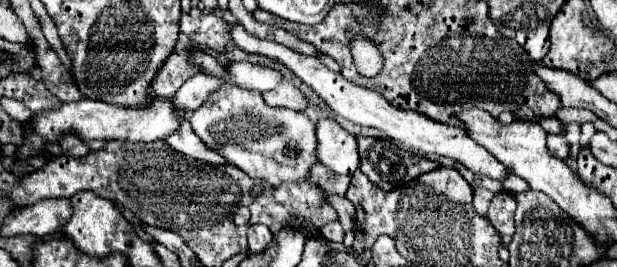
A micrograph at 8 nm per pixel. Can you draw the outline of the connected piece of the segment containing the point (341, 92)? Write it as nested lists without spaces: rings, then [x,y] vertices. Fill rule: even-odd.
[[[227,23],[229,35],[235,43],[235,47],[239,47],[241,51],[249,53],[249,55],[263,55],[269,57],[277,63],[281,63],[283,67],[287,67],[293,75],[297,75],[305,85],[309,85],[329,107],[333,113],[337,113],[339,117],[345,117],[357,125],[365,125],[365,127],[375,127],[379,131],[383,131],[385,135],[389,135],[391,139],[399,141],[403,147],[411,147],[413,153],[427,153],[427,155],[439,155],[439,157],[449,157],[453,161],[459,161],[461,165],[465,165],[471,173],[475,175],[485,175],[497,181],[505,181],[509,177],[507,167],[497,161],[497,157],[493,157],[485,147],[477,145],[461,127],[455,125],[445,125],[439,121],[433,121],[429,117],[421,117],[421,113],[405,113],[401,109],[393,109],[393,105],[389,105],[389,101],[381,99],[375,91],[359,87],[351,81],[347,81],[341,73],[333,73],[329,71],[317,57],[309,57],[309,55],[301,55],[295,53],[279,43],[273,41],[263,41],[257,39],[253,35],[249,35],[245,31],[245,27],[241,23]]]

